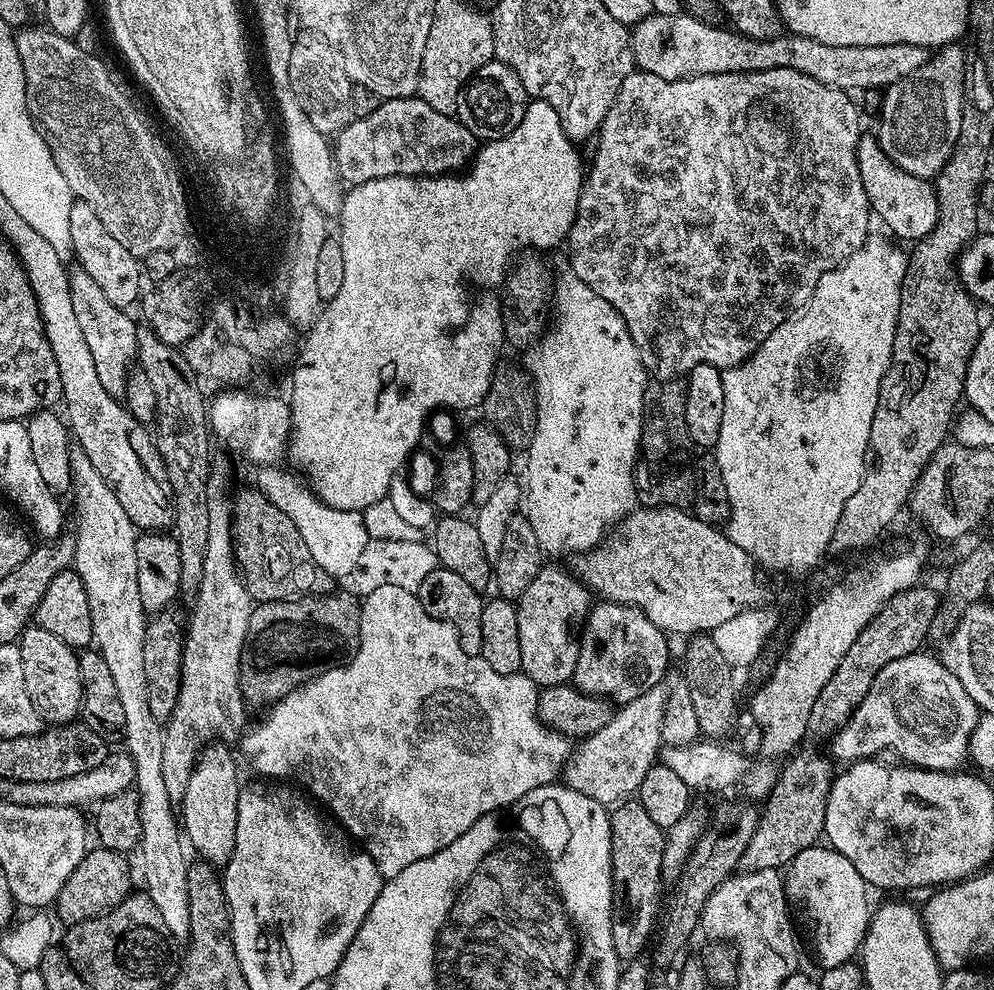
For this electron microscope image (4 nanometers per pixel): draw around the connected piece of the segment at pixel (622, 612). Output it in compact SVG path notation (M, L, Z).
M593 603L580 633L578 662L571 683L591 696L602 696L619 706L646 694L665 679L669 637L637 608L625 604Z

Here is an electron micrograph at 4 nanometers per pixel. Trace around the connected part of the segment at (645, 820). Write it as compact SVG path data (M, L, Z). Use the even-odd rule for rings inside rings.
M629 798L613 807L612 821L612 933L614 950L621 961L639 960L645 954L648 939L653 939L658 928L660 887L662 881L662 850L666 839L665 829L658 826L642 810L639 799Z

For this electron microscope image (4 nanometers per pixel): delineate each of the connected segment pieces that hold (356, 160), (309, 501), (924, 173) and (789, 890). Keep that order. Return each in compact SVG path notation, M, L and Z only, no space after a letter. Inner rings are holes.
M419 95L385 100L374 114L353 118L334 136L336 171L348 186L391 176L456 174L475 157L477 151L476 135L459 118L438 114L438 110L426 106Z
M264 466L254 481L255 487L265 496L294 526L298 526L298 534L302 534L302 542L306 542L306 550L310 550L310 558L318 562L326 574L334 578L348 578L354 566L357 565L358 558L361 557L362 550L369 542L364 525L364 517L361 513L350 510L338 510L334 506L326 506L316 497L307 483L295 480L292 476L287 476L280 466Z
M944 46L933 51L928 61L914 74L906 74L883 93L883 104L878 121L878 139L882 150L895 164L906 172L923 180L932 180L958 142L958 125L962 122L964 101L964 75L968 69L963 47Z
M813 846L802 850L789 862L784 877L784 893L795 915L808 927L812 948L821 969L849 963L859 953L868 932L870 907L869 885L854 870L854 862L838 854L831 846ZM800 915L800 916L799 916Z

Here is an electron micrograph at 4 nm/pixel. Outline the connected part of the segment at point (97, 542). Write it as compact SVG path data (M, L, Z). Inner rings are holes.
M78 446L73 447L70 454L70 470L70 496L71 499L76 499L74 571L82 578L82 586L86 586L92 619L92 639L100 656L106 658L106 666L118 689L118 699L122 701L122 711L126 713L122 741L124 740L123 747L135 768L134 788L140 798L142 834L138 856L144 859L143 887L152 890L155 884L182 886L188 880L190 856L186 851L181 821L177 813L176 816L172 813L173 797L166 790L166 782L162 782L164 728L161 721L150 714L148 683L142 658L146 613L138 594L138 530L134 522L130 522L130 514L122 510L118 494L114 494L106 478L102 478L102 474L98 474L98 470L90 466L90 458L86 458L86 454Z

